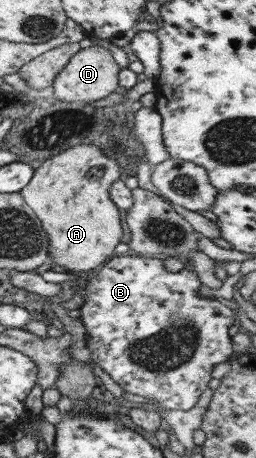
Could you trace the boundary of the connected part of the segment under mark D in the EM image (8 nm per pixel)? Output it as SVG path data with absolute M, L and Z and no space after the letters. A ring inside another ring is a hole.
M98 45L81 49L69 59L69 62L55 77L52 84L53 98L59 98L63 102L96 102L101 100L101 98L113 94L120 85L118 76L121 69L113 59L110 49Z

